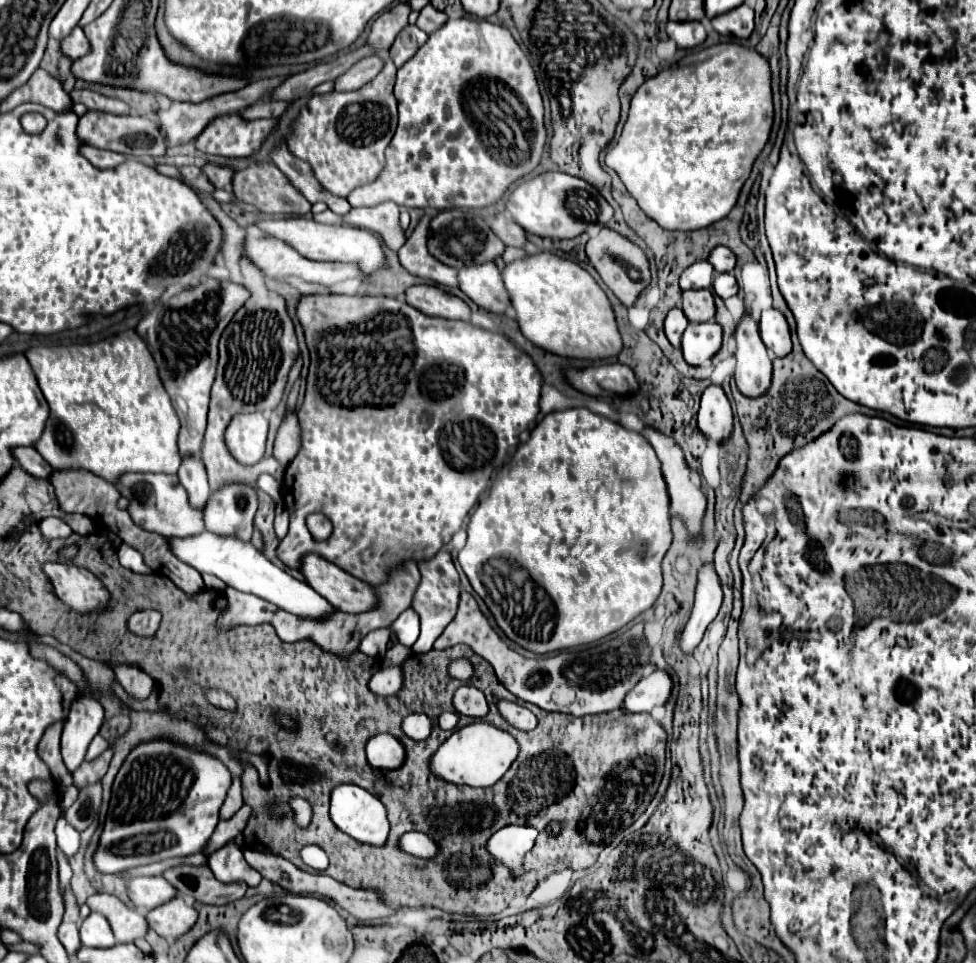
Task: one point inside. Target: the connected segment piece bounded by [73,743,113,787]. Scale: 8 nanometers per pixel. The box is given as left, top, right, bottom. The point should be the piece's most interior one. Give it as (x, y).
(88, 772)

